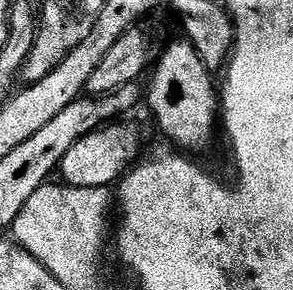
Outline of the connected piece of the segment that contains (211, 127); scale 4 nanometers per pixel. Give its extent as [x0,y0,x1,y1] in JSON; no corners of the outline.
[145,41,221,153]

